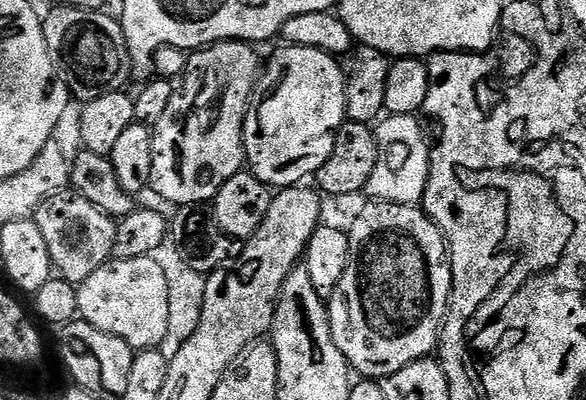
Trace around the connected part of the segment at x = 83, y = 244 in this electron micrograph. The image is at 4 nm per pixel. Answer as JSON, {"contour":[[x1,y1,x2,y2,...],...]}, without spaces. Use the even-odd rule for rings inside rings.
{"contour":[[65,190,58,196,52,196,42,206,38,206,34,217,38,230,42,230,42,238,46,242,46,250,50,250,52,267,58,273,59,279,69,280,71,284,80,285,94,274,109,260,113,259,114,238,116,237,117,221,113,217,107,216,94,202,88,202,86,198,80,196,75,190]]}

